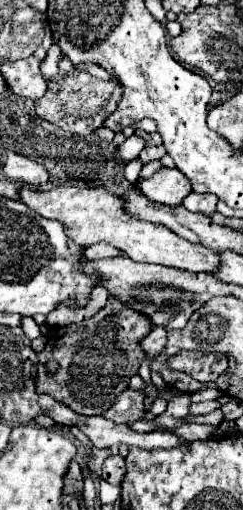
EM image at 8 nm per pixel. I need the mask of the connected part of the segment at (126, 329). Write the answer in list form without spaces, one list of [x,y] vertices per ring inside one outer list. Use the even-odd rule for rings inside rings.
[[[110,295],[106,307],[102,307],[92,319],[86,319],[80,325],[72,323],[54,329],[54,345],[46,345],[38,355],[38,393],[52,395],[80,415],[102,415],[128,387],[130,377],[138,373],[142,361],[146,359],[146,351],[140,341],[150,331],[152,321],[146,315],[132,311],[126,303]],[[52,359],[58,361],[56,373],[46,369],[46,363]]]

